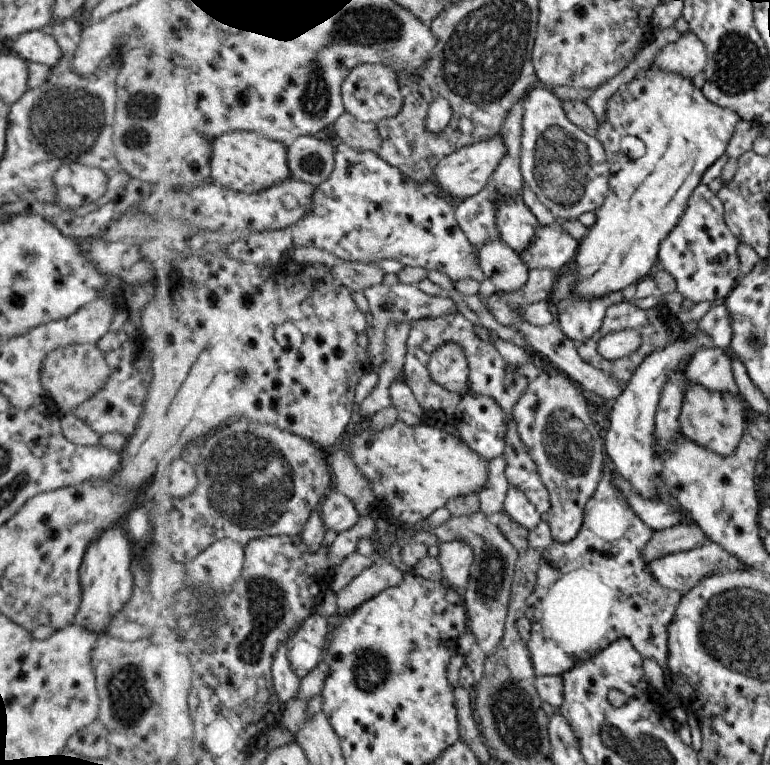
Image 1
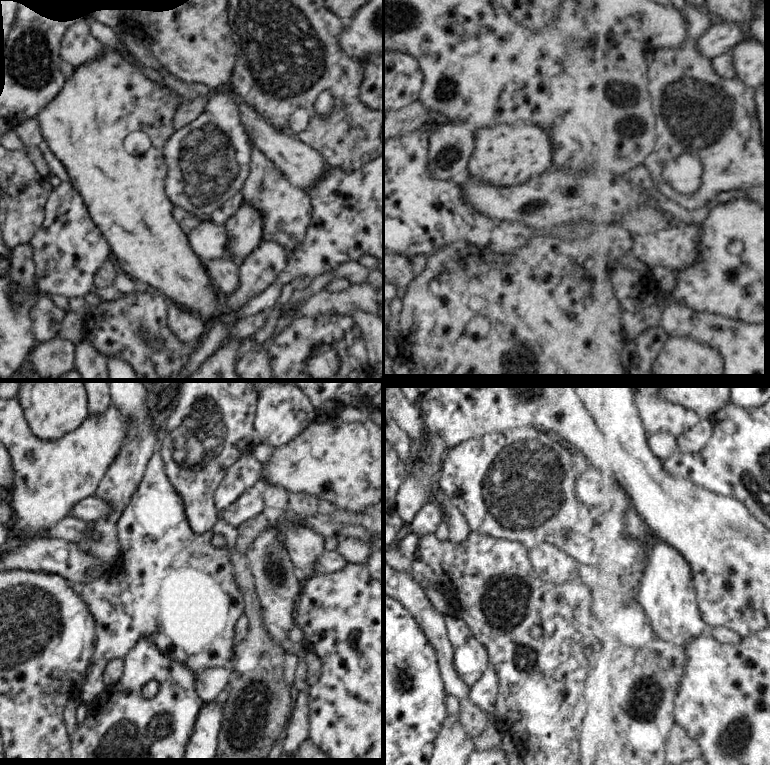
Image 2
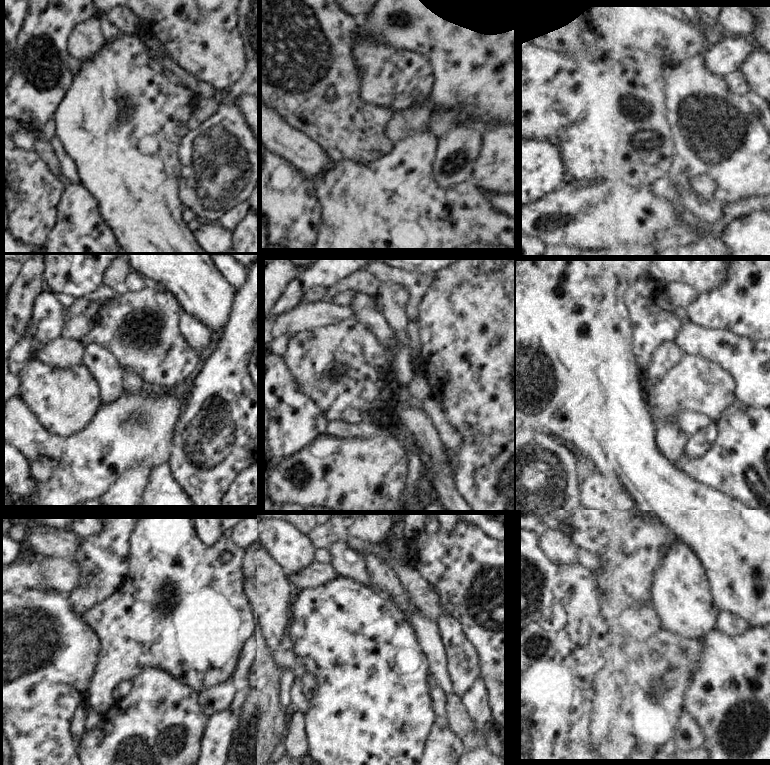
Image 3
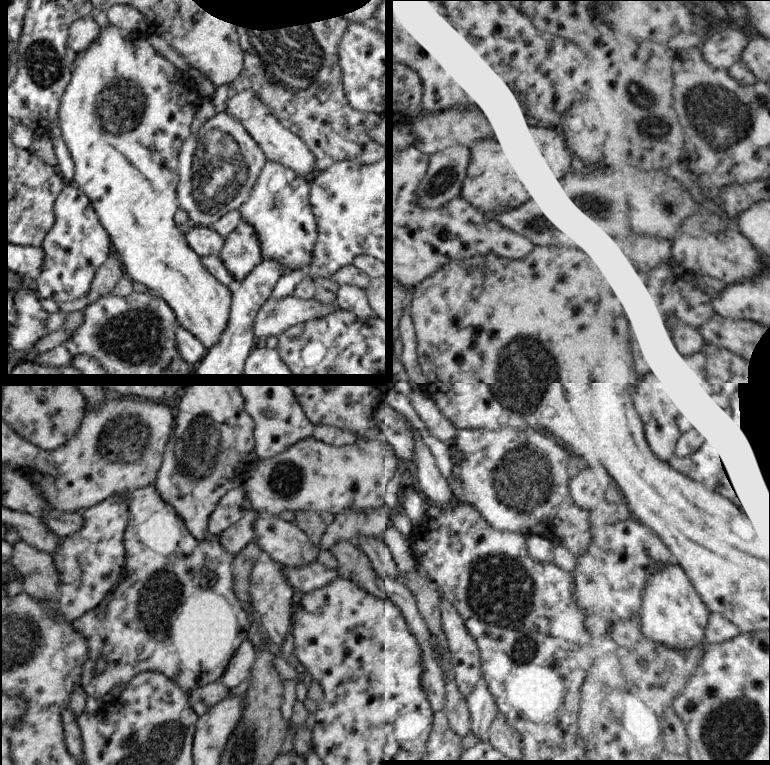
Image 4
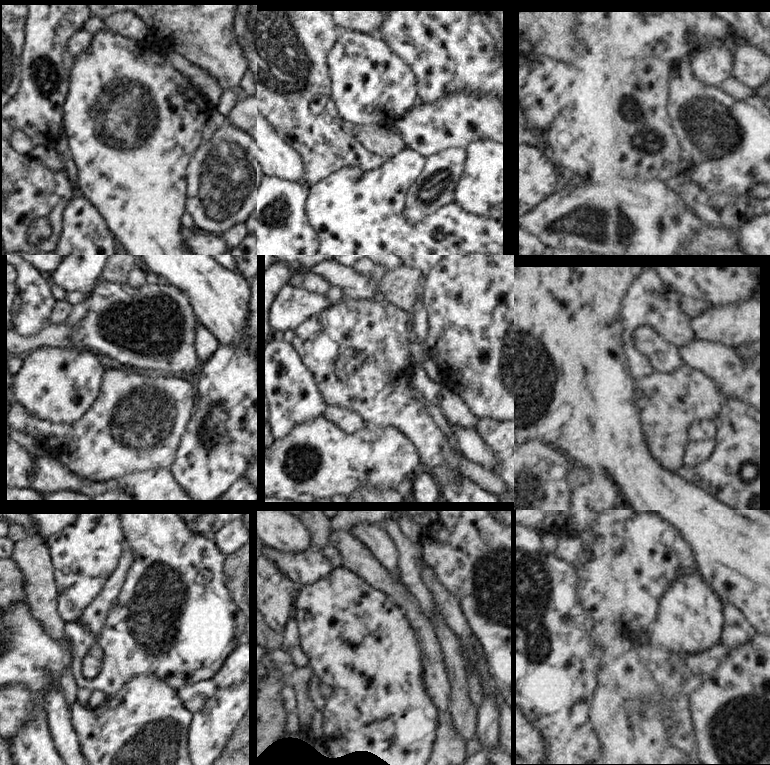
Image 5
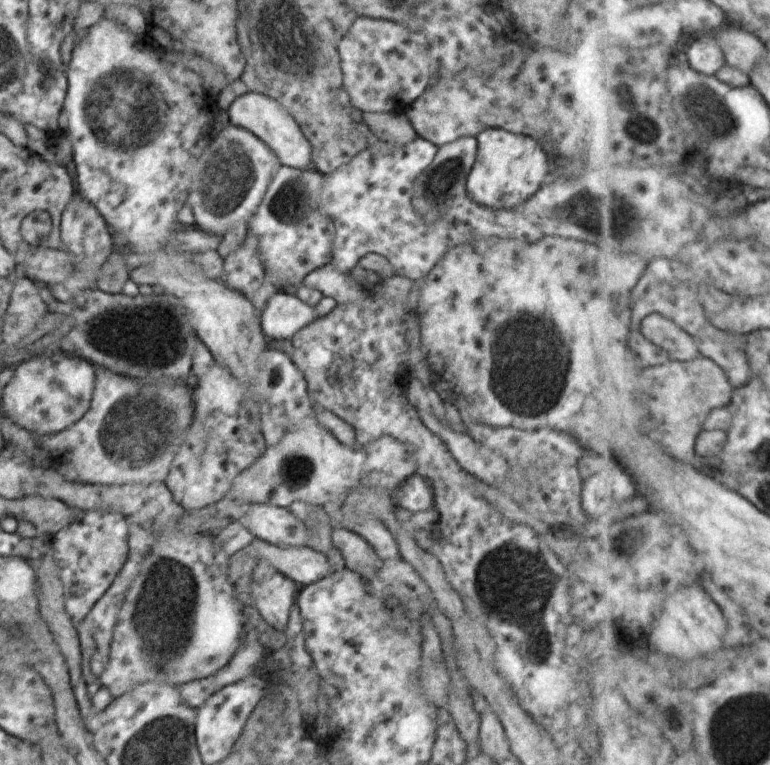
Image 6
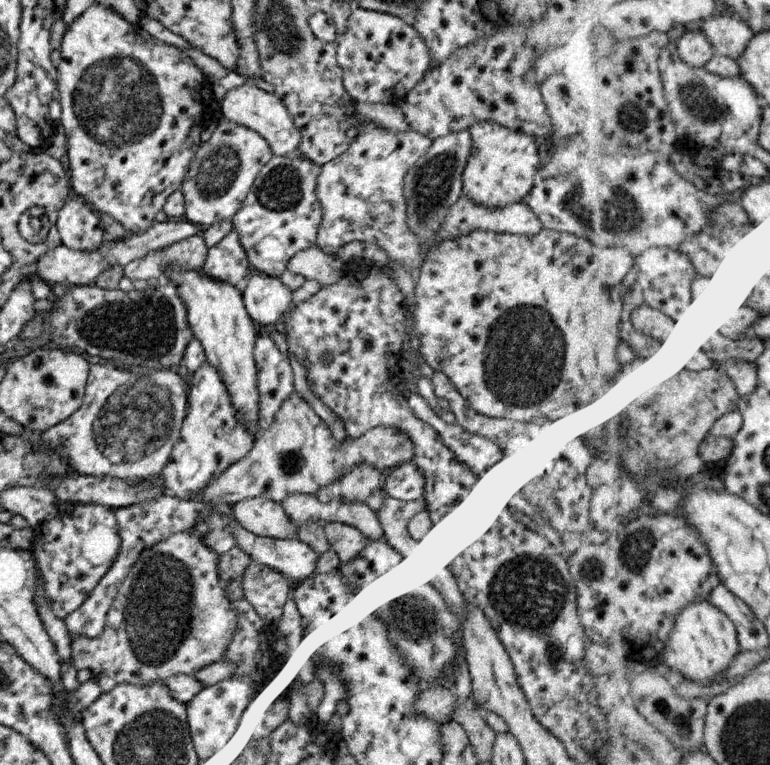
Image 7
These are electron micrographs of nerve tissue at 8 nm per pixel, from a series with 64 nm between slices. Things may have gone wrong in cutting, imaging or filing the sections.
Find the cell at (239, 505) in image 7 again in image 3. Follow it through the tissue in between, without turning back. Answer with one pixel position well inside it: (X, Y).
(292, 550)

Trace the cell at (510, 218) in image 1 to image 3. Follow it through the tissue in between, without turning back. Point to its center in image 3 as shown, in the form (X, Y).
(250, 243)

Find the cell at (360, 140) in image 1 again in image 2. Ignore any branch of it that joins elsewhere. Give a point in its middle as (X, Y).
(395, 124)

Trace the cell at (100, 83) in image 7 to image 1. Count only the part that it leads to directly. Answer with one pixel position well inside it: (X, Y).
(684, 134)

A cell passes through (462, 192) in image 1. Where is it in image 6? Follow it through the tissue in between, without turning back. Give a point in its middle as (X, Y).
(259, 113)

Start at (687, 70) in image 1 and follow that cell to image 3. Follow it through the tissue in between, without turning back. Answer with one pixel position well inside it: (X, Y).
(85, 40)

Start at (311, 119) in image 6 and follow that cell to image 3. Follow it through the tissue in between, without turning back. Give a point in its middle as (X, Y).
(297, 41)

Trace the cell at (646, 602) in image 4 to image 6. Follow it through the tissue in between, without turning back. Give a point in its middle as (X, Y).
(693, 627)

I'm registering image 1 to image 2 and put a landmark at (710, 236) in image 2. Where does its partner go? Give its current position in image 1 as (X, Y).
(52, 245)

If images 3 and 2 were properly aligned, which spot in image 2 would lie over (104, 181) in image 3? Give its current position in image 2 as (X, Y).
(96, 180)

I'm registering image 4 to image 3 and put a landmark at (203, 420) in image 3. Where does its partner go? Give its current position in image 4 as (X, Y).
(190, 436)

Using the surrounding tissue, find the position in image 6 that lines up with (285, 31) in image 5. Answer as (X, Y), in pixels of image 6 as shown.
(296, 20)

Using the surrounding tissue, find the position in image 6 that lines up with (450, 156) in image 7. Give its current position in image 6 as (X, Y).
(456, 162)

